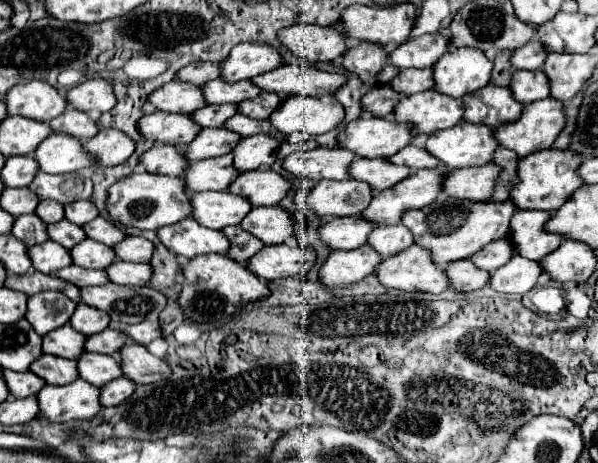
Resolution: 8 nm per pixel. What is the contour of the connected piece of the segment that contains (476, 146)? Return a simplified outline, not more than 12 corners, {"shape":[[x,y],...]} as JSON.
{"shape":[[466,120],[426,150],[448,170],[492,162],[494,128]]}

